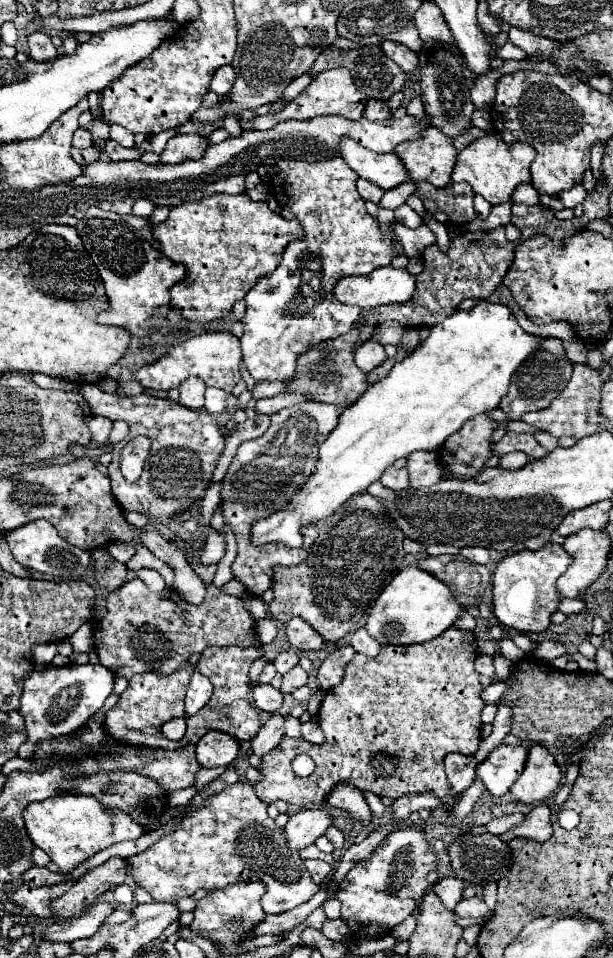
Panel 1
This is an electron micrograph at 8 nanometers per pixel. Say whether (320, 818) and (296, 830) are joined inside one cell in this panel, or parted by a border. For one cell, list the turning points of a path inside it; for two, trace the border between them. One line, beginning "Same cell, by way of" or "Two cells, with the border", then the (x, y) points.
Same cell, by way of (308, 824)

